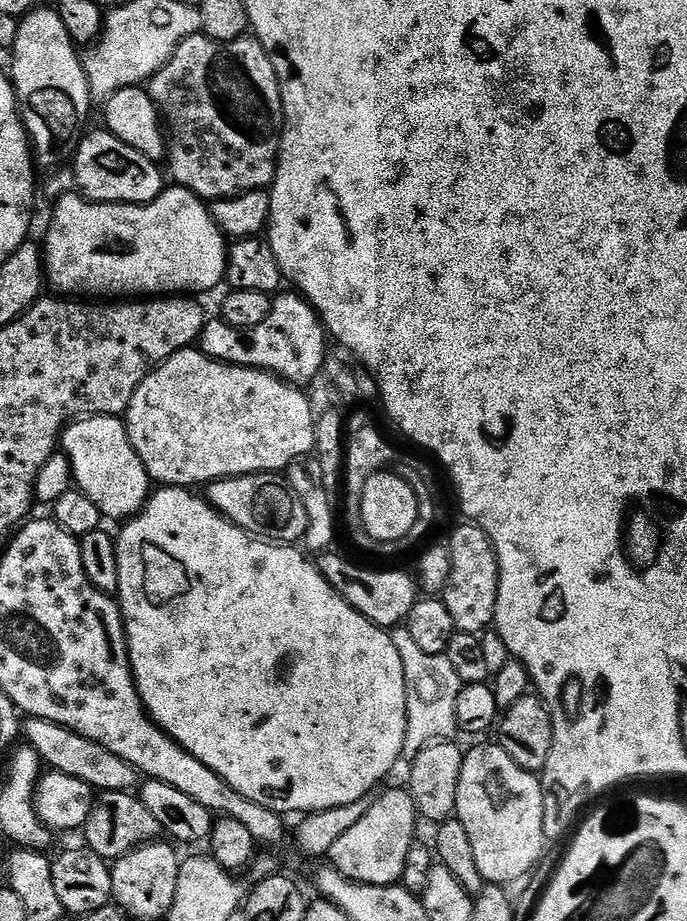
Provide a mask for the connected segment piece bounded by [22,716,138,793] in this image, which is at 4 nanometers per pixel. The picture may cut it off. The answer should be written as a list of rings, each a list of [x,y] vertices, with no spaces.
[[[33,716],[23,721],[22,736],[26,744],[37,751],[41,761],[51,771],[81,779],[92,789],[100,792],[131,793],[137,787],[138,773],[134,766],[130,766],[130,762],[122,762],[122,758],[118,758],[118,754],[110,754],[110,750],[98,746],[98,742],[90,742],[90,738],[79,736],[78,733],[64,728],[61,724]]]

